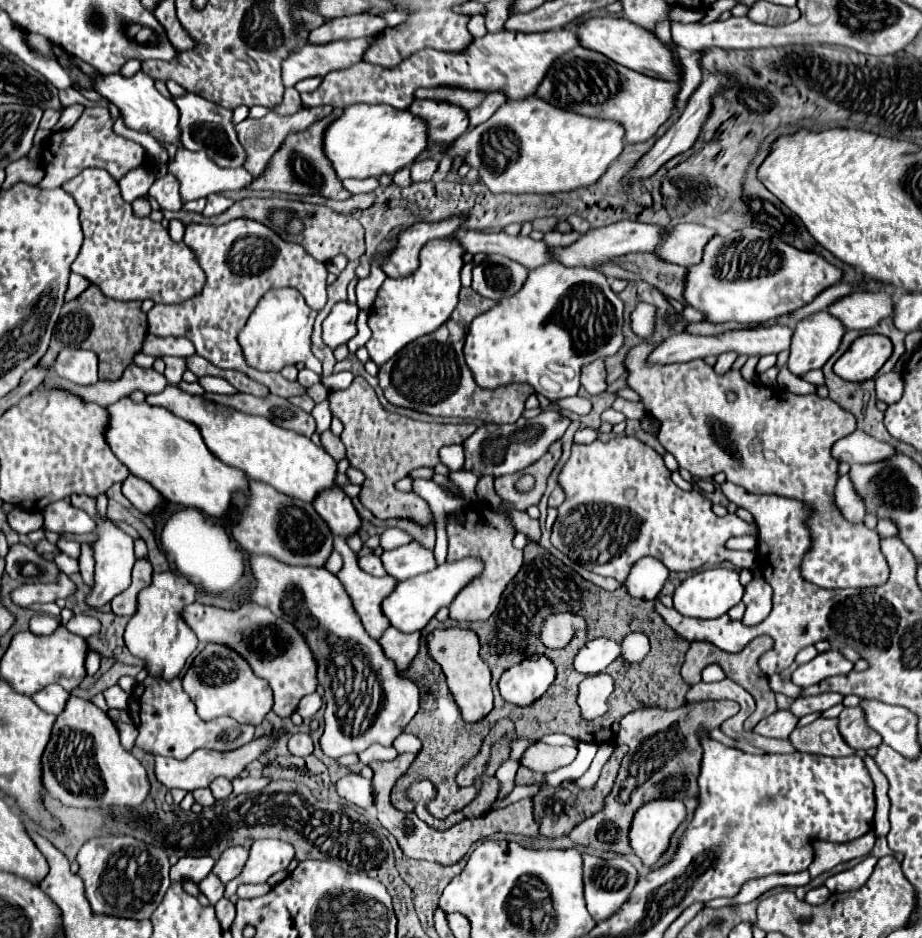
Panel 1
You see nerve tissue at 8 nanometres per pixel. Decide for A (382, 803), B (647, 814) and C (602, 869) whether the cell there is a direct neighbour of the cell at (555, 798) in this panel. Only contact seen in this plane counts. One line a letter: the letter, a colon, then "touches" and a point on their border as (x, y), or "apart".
A: touches (535, 819)
B: apart
C: apart

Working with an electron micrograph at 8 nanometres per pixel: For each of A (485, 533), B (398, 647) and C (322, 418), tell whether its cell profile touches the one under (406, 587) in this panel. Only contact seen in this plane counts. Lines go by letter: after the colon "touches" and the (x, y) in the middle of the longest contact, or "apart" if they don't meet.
A: touches (472, 580)
B: touches (403, 631)
C: apart

